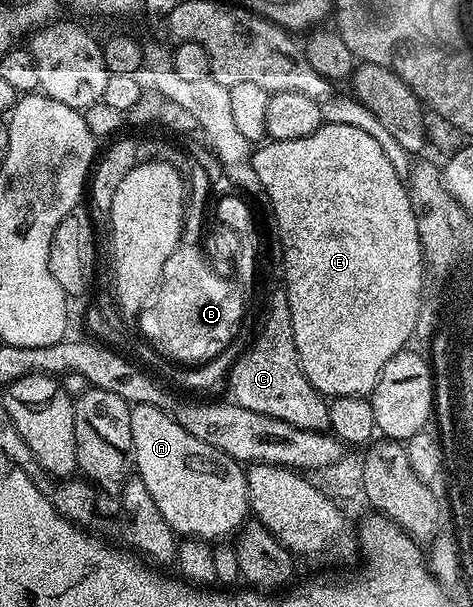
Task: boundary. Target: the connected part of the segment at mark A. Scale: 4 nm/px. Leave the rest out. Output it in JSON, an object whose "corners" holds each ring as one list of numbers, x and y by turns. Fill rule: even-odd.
{"corners":[[134,406,130,415,137,477,144,480,144,488,148,488,152,500,156,500,156,508,160,508,160,516,164,516,166,523,174,529,175,535,185,536,187,539,202,539,209,544,229,539,226,537,230,533,231,537,247,521,250,508,243,463,204,444,204,440,196,440,192,432,185,430,165,410,155,406]]}

